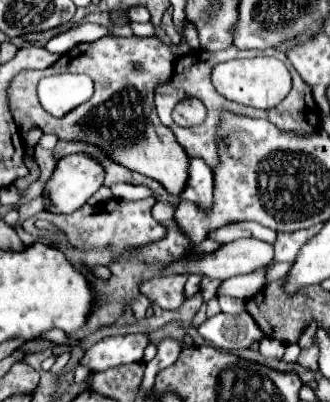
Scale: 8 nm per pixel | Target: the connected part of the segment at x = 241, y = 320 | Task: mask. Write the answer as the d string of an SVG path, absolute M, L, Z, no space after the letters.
M217 313L215 317L199 325L199 335L211 345L227 351L245 349L253 341L263 339L263 331L249 313L241 313L241 315Z

